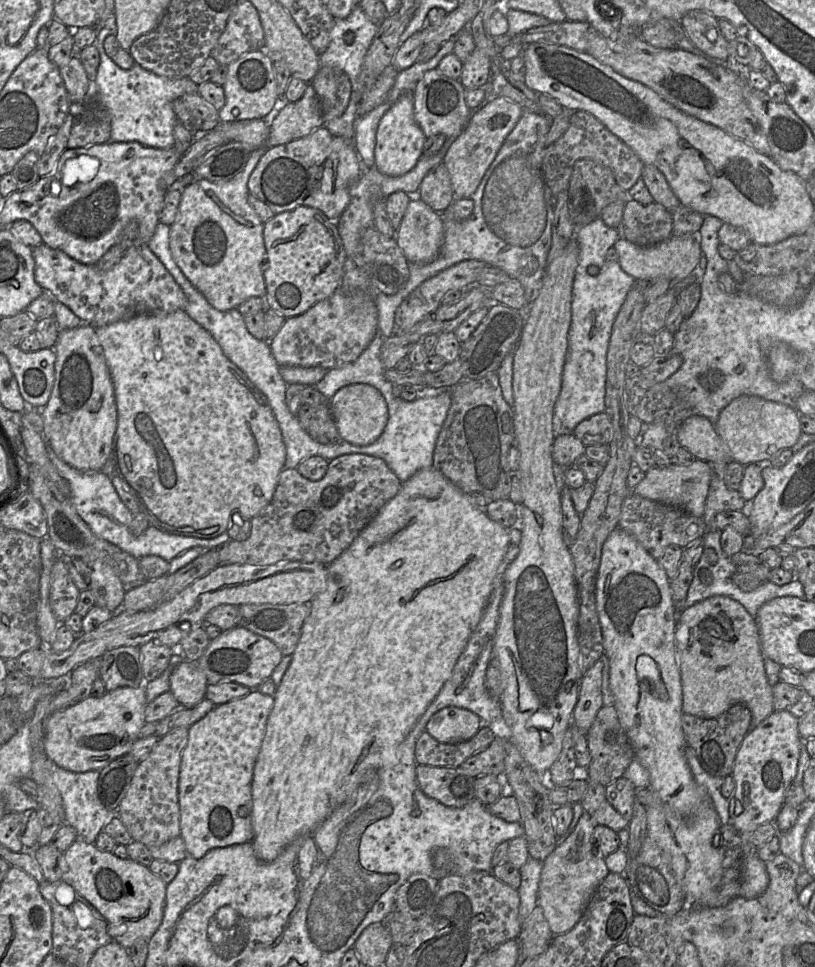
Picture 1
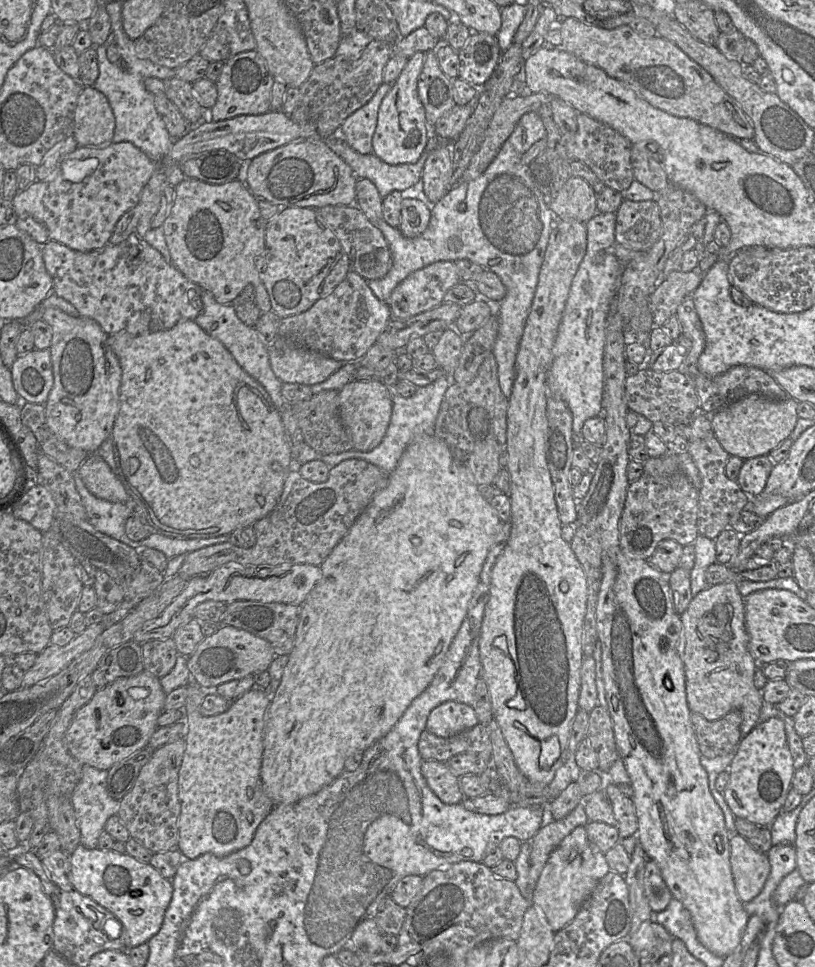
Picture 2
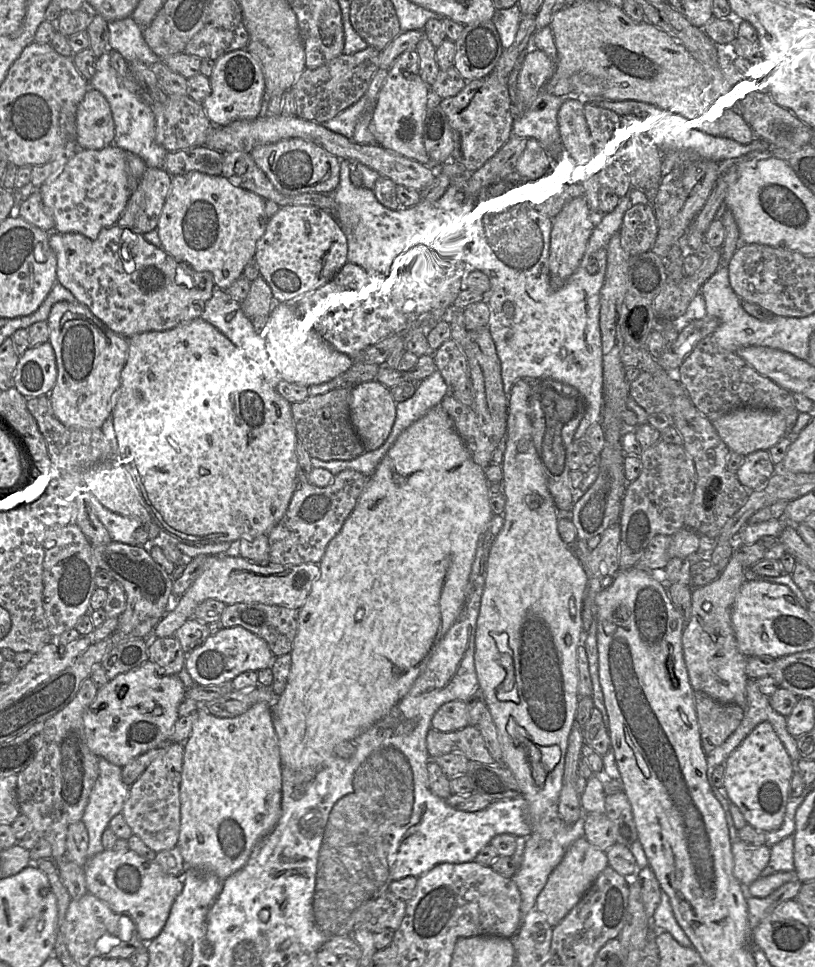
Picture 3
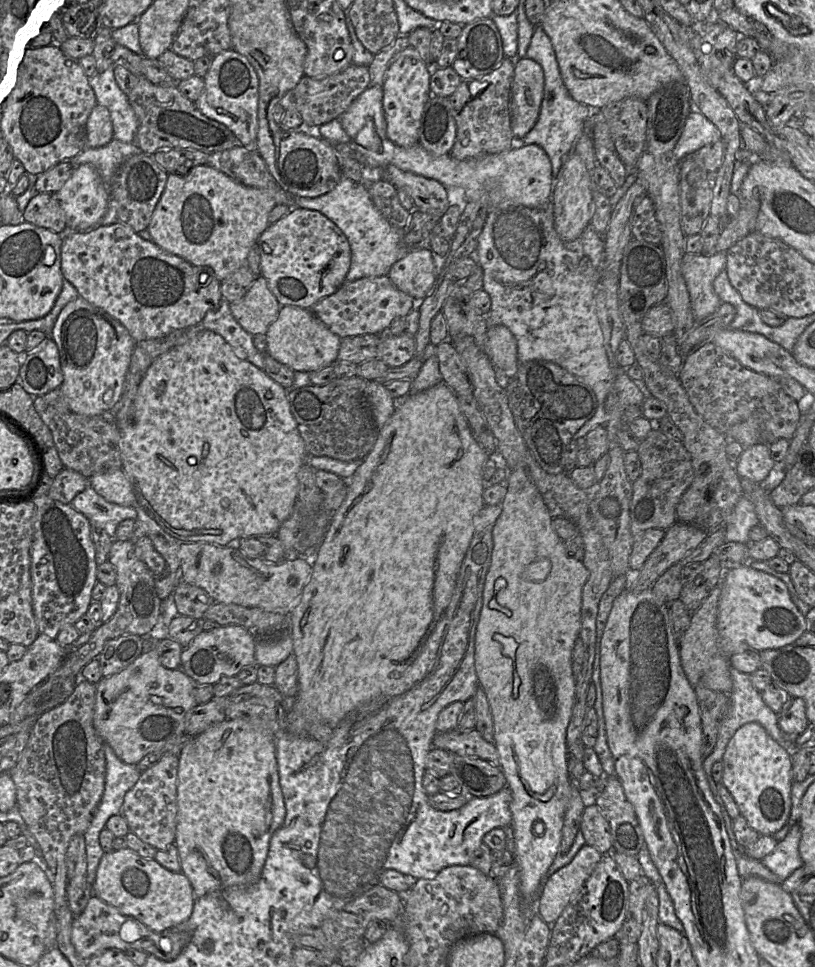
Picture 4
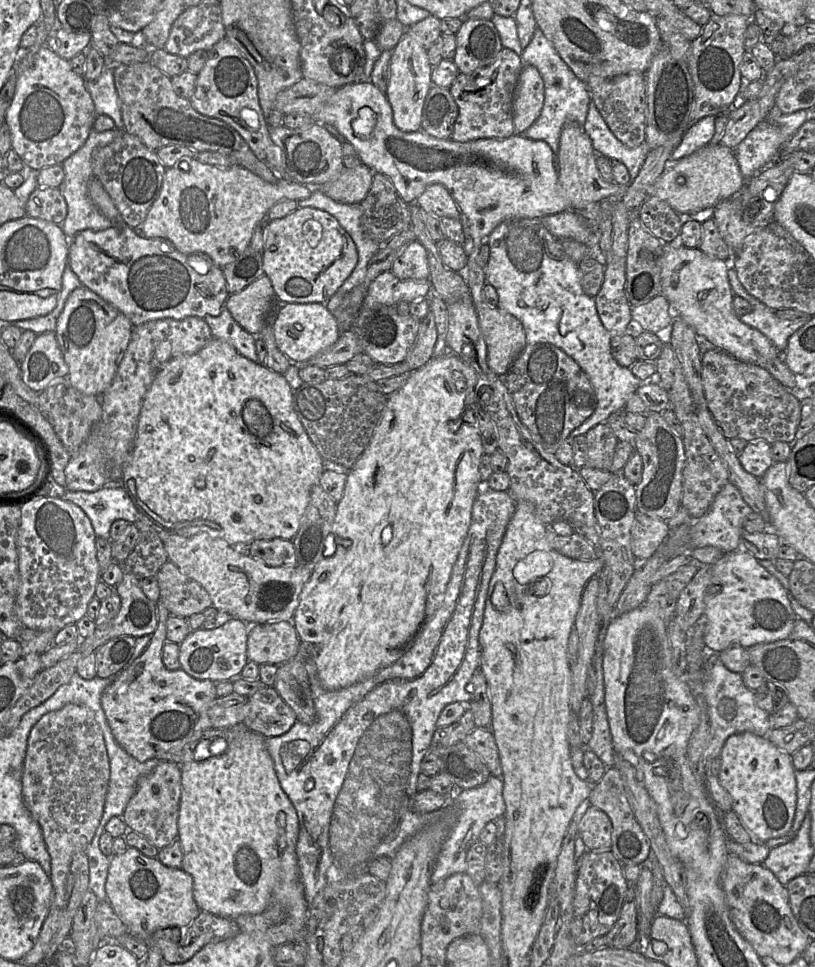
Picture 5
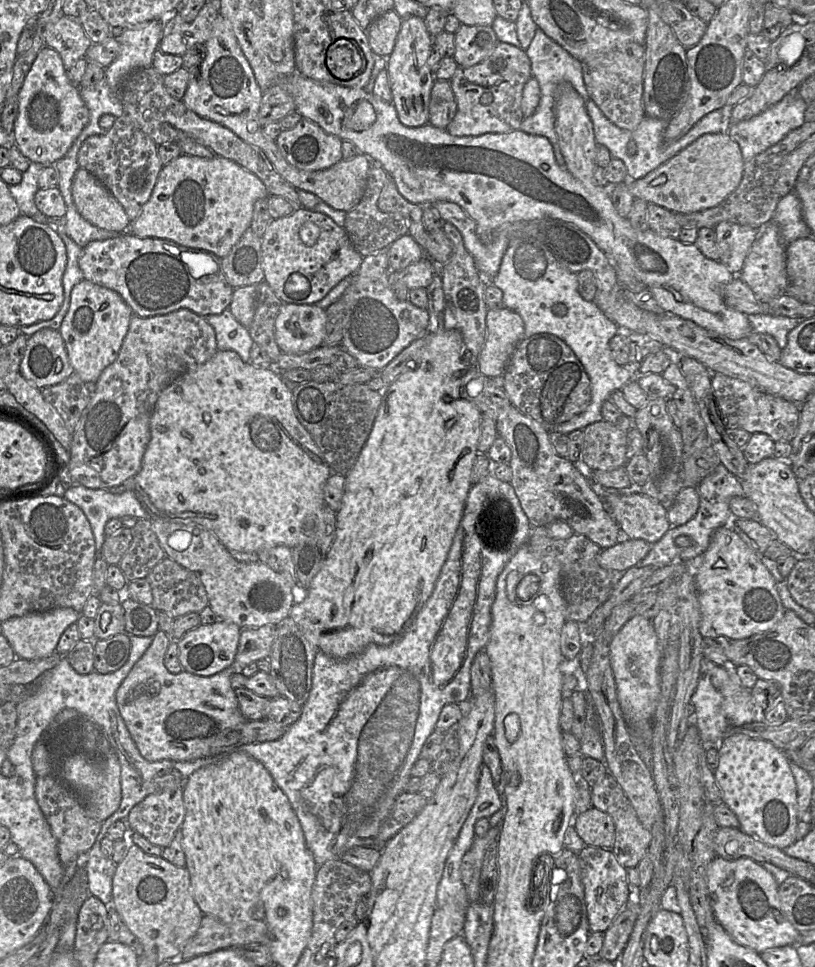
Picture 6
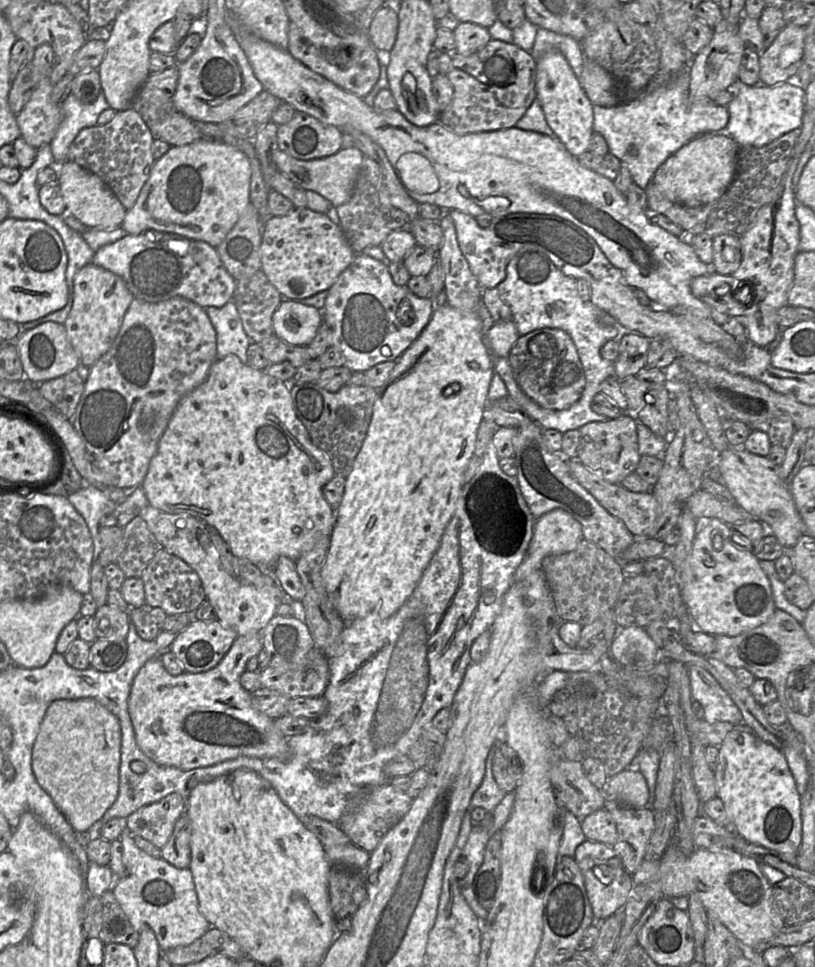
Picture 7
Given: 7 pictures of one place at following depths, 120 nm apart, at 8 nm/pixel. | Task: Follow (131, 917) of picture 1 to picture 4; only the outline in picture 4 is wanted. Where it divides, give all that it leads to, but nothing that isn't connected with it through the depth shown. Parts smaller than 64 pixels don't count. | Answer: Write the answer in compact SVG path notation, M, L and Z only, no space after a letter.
M130 848L104 852L92 886L94 896L157 932L175 928L187 921L196 899L184 873L169 871L154 858L142 857Z

